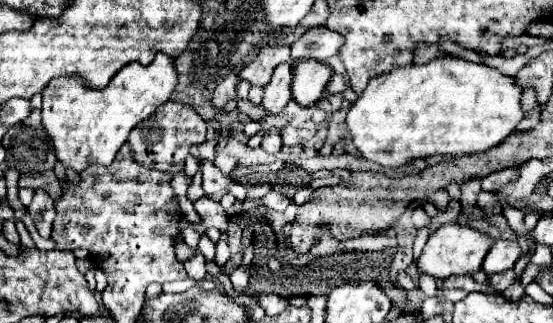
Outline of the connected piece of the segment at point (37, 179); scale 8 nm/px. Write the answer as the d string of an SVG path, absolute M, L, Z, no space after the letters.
M44 171L40 175L24 175L24 177L20 177L18 185L20 187L30 187L30 189L42 189L52 199L58 199L62 195L62 187L60 187L54 171Z

